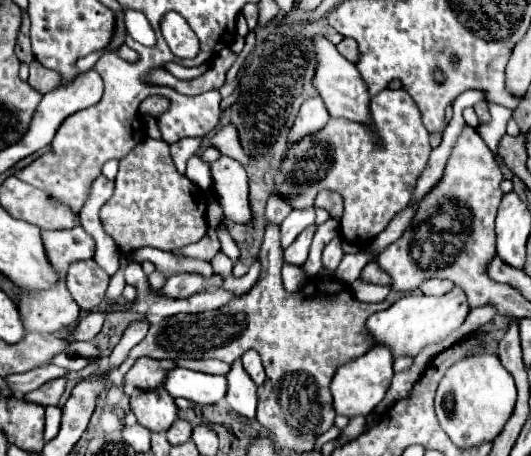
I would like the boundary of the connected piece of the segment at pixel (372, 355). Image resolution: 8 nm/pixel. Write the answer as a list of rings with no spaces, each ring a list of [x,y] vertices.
[[[376,346],[370,352],[366,352],[364,356],[360,356],[358,360],[350,360],[346,364],[342,364],[330,384],[332,396],[334,396],[334,410],[336,414],[344,414],[348,418],[352,416],[368,416],[384,398],[394,370],[392,370],[392,356],[390,350],[386,350],[386,346]]]

